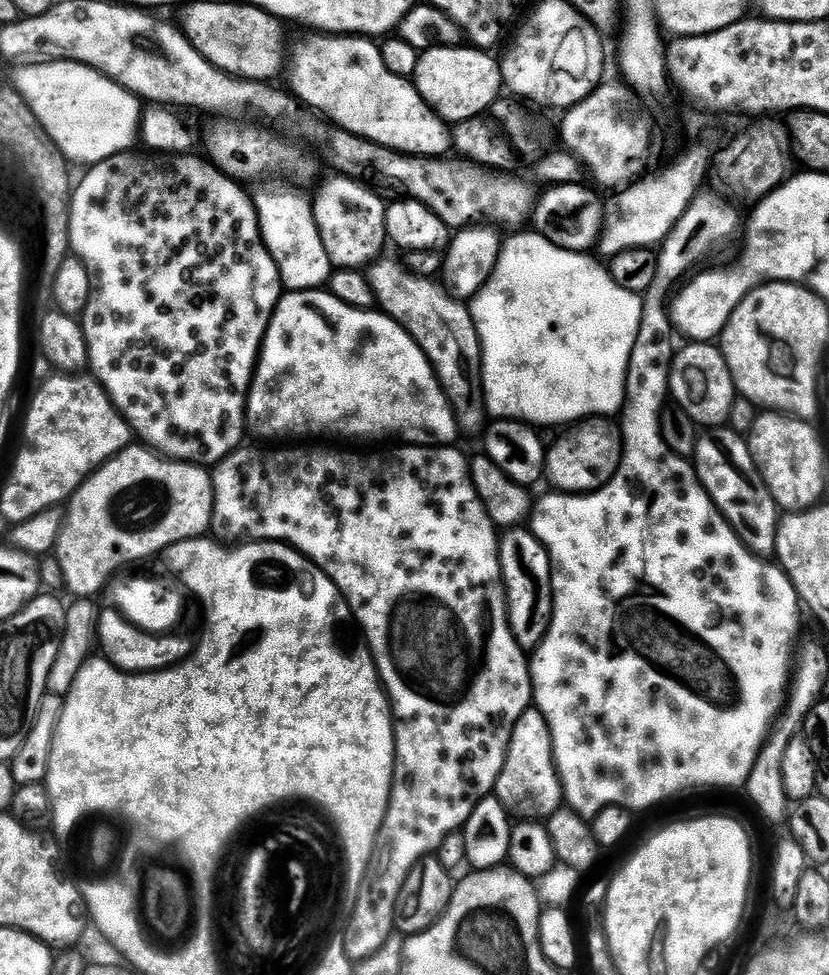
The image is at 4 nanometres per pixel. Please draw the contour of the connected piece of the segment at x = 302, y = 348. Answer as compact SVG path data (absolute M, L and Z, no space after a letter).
M327 290L310 292L293 292L281 295L278 306L272 315L268 333L264 335L264 346L260 350L260 359L252 378L252 386L248 390L248 407L246 420L260 436L345 436L348 440L384 440L387 436L397 436L397 441L425 446L452 446L457 443L458 429L456 419L448 399L440 389L440 379L437 378L432 364L422 354L422 350L410 338L410 334L398 322L379 310L365 310L346 306L338 298L334 298Z

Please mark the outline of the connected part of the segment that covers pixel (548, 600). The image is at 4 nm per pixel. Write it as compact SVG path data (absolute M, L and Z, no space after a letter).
M517 526L501 535L500 565L508 598L510 630L518 646L531 654L546 638L552 621L552 559L548 557L544 543L531 530Z

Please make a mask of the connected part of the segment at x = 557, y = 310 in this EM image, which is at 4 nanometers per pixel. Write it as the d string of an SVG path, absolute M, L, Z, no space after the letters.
M521 230L509 235L503 241L500 256L490 271L480 291L470 300L470 311L474 318L474 326L480 339L480 375L484 381L484 402L488 405L489 417L501 420L523 420L533 426L540 424L571 425L589 418L612 418L623 409L628 391L628 367L630 354L634 350L634 342L638 338L638 330L642 322L643 299L630 290L622 290L618 282L614 282L611 271L599 264L599 259L591 260L591 255L582 252L568 252L557 244L552 244L545 236L535 230Z

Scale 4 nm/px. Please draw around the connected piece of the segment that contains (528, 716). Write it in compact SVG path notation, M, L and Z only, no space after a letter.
M538 710L526 711L518 718L494 795L509 814L520 820L544 822L562 807L564 787L560 785L560 773L556 770L552 731Z

